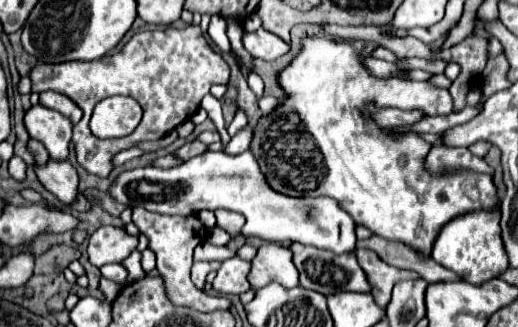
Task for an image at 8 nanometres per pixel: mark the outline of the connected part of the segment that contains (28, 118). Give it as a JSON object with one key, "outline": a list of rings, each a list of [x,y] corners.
{"outline":[[[41,104],[31,106],[25,112],[25,128],[33,140],[45,144],[47,152],[55,160],[67,160],[69,142],[71,142],[71,120],[61,116],[55,110],[49,110]]]}

